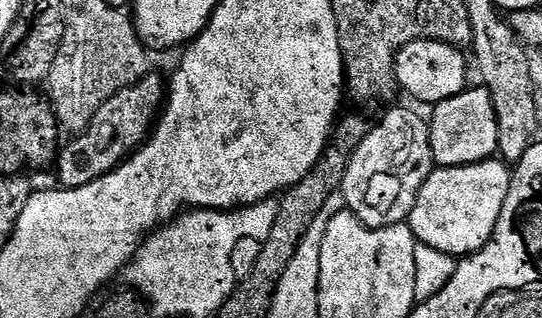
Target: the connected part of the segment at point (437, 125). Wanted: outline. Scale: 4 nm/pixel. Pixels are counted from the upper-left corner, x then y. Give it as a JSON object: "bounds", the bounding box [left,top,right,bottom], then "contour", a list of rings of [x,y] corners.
{"bounds":[428,87,499,168],"contour":[[[469,87],[446,101],[437,102],[428,116],[429,143],[433,160],[440,168],[470,166],[491,159],[498,151],[499,125],[496,124],[495,108],[491,93],[486,87]]]}

